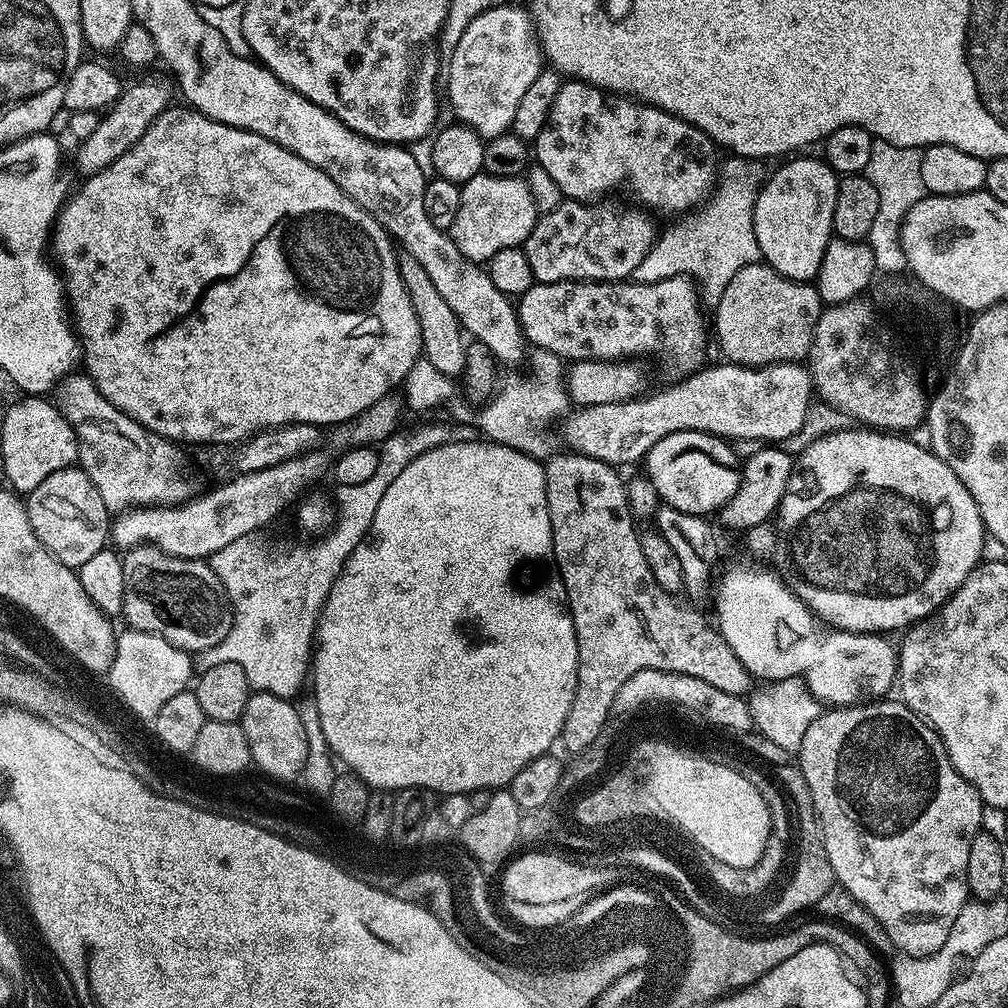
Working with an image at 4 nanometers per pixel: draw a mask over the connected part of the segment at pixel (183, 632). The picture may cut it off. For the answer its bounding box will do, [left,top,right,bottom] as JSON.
[124,546,234,654]

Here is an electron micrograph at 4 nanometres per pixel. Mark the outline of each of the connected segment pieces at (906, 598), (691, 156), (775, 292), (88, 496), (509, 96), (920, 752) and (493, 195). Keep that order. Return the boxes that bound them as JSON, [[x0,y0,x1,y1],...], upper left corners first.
[[774,428,986,634],[534,78,718,212],[714,262,822,368],[26,466,110,570],[446,2,546,140],[798,698,985,956],[450,171,538,262]]

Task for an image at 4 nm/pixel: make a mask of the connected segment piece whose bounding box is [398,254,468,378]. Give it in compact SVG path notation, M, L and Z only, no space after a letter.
M404 254L399 257L400 273L410 294L410 300L414 302L414 312L418 314L418 326L422 330L422 356L428 361L430 367L438 370L444 376L460 378L465 375L467 366L466 333L460 327L460 319L450 310L446 298L438 294L434 282L430 282L430 274L418 266L418 262L410 255Z

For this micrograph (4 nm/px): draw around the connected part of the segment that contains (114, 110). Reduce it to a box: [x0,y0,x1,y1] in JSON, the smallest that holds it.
[76,75,174,177]

